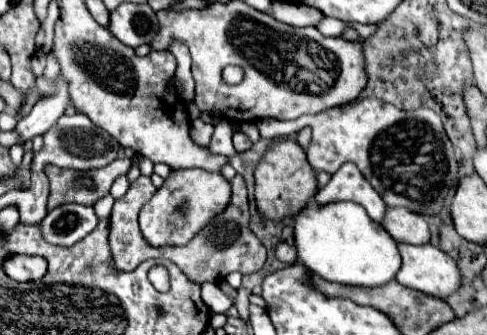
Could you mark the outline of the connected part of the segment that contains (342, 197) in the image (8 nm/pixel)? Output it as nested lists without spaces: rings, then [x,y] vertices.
[[[345,163],[343,167],[339,167],[339,171],[331,175],[329,183],[315,193],[315,201],[319,205],[327,205],[333,201],[355,201],[363,205],[367,215],[377,223],[383,219],[387,209],[379,193],[357,171],[355,163]]]

